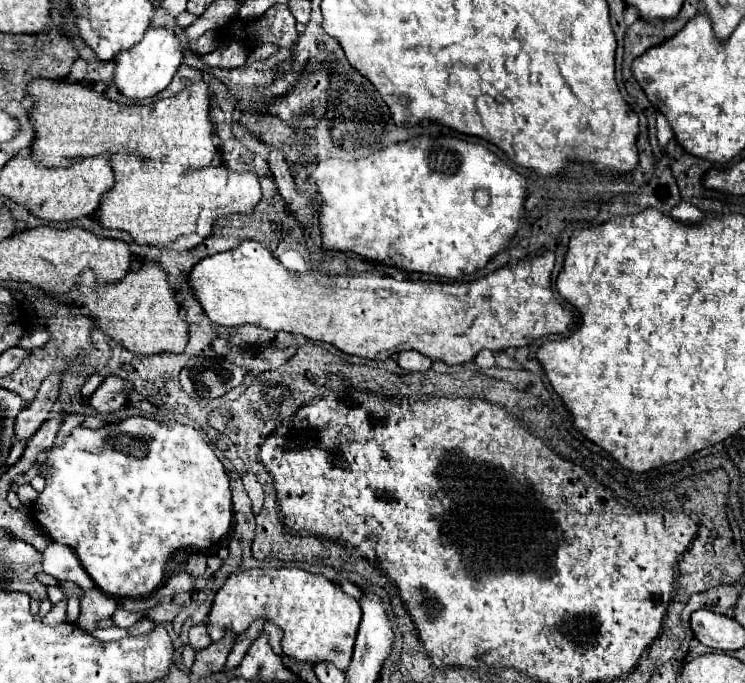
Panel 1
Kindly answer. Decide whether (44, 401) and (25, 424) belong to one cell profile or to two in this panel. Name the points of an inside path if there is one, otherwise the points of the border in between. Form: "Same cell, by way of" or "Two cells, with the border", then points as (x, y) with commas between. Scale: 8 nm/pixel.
Same cell, by way of (35, 411), (33, 424)

